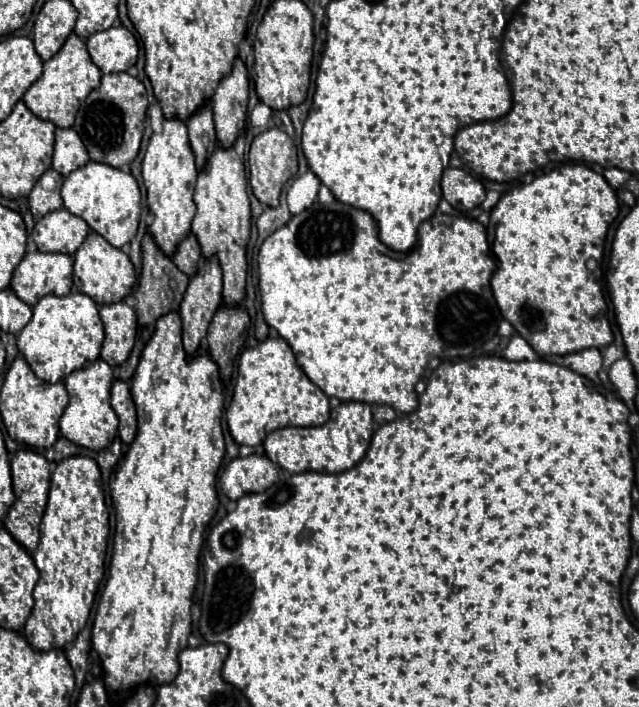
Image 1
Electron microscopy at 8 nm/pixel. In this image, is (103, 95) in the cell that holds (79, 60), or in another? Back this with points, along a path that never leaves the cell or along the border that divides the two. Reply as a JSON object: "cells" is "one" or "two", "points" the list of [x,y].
{"cells":"two","points":[[73,127],[80,104],[94,88],[100,85],[103,74]]}

